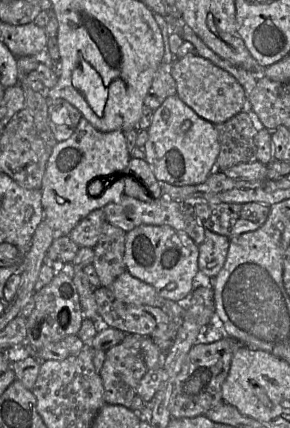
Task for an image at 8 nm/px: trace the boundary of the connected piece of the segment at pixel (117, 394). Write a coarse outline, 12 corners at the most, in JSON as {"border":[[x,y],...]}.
{"border":[[127,334],[106,351],[107,404],[131,408],[148,371],[143,338]]}

